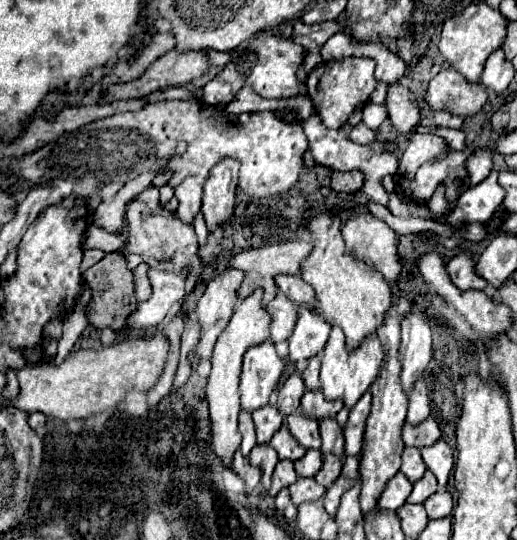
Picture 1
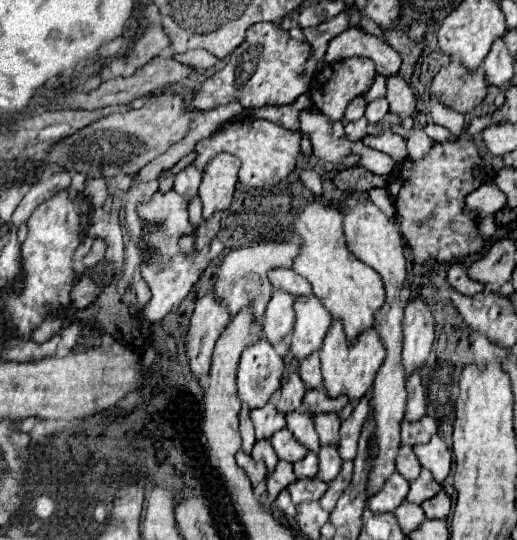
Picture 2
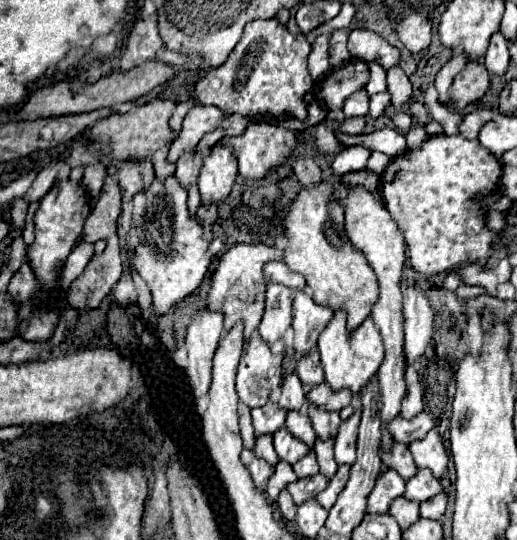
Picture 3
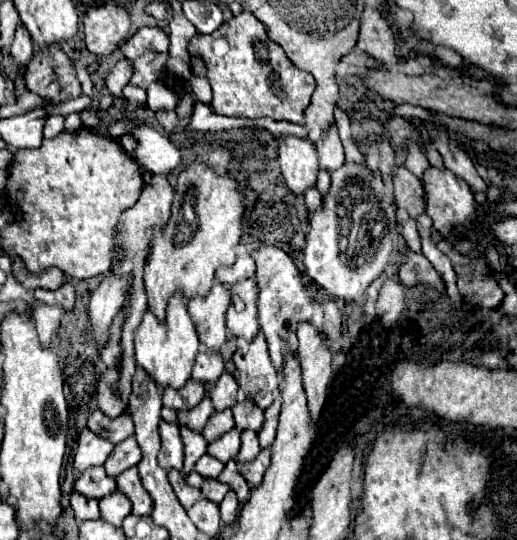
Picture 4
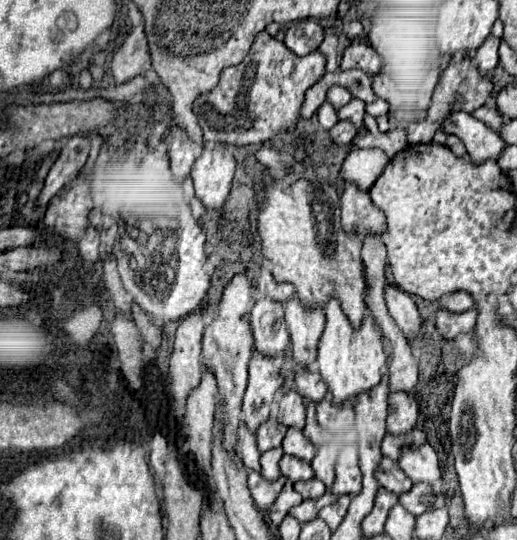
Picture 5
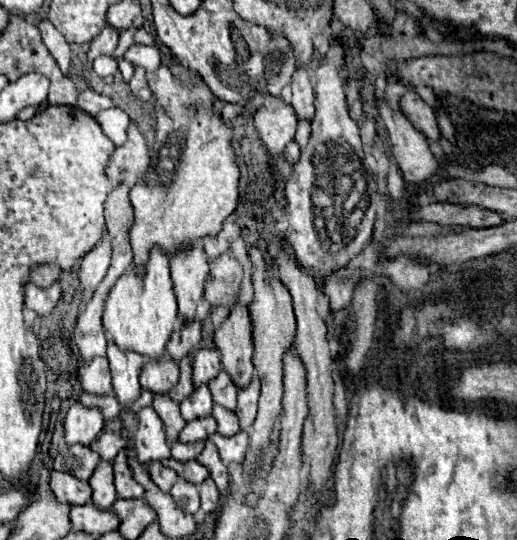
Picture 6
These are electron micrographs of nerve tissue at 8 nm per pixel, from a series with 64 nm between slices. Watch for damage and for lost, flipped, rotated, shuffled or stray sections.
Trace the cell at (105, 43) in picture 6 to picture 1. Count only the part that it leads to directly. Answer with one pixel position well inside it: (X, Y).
(403, 109)

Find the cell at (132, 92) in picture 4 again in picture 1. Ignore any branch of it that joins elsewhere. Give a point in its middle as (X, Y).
(374, 115)

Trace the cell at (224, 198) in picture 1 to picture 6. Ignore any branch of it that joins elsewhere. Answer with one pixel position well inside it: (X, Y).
(276, 122)

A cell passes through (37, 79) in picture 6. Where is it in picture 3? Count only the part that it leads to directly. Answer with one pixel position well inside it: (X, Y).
(502, 134)

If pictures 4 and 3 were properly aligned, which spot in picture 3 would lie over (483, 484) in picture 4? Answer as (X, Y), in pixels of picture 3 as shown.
(33, 484)

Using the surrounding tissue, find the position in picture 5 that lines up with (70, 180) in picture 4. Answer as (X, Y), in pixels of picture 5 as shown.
(442, 199)

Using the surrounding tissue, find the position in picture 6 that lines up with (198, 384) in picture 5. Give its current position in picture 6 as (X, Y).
(295, 341)

